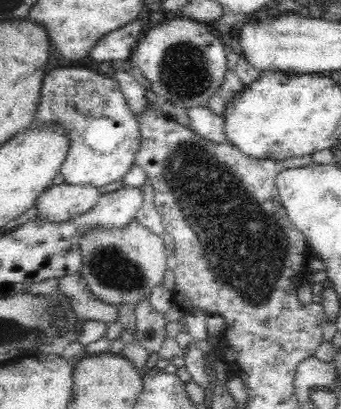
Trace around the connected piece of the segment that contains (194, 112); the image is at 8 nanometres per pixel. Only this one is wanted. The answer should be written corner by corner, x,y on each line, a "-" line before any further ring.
208,106
190,108
184,113
189,119
187,127
200,137
217,144
227,141
224,133
225,119
222,116
217,116

